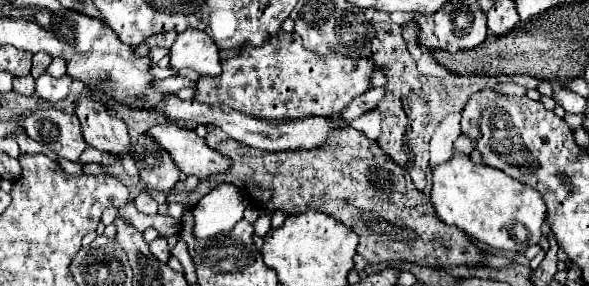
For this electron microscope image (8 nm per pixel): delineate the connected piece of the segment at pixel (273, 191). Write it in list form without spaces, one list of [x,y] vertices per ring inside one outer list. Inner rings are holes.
[[[346,126],[330,134],[328,142],[312,150],[284,150],[284,152],[262,152],[254,150],[238,140],[226,136],[220,128],[214,128],[206,136],[206,144],[230,158],[230,176],[214,176],[200,180],[196,190],[178,192],[170,190],[166,194],[166,204],[178,202],[192,208],[202,196],[222,182],[236,184],[244,188],[258,208],[268,212],[282,210],[286,216],[298,214],[298,210],[322,210],[336,220],[350,226],[358,238],[358,254],[370,264],[380,262],[410,262],[418,266],[480,266],[484,252],[462,232],[460,228],[442,224],[430,208],[430,200],[412,188],[410,176],[382,152],[382,148],[368,140],[362,132]],[[394,178],[406,178],[406,192],[394,192]],[[384,188],[384,190],[382,190]],[[384,192],[384,198],[380,196]]]

